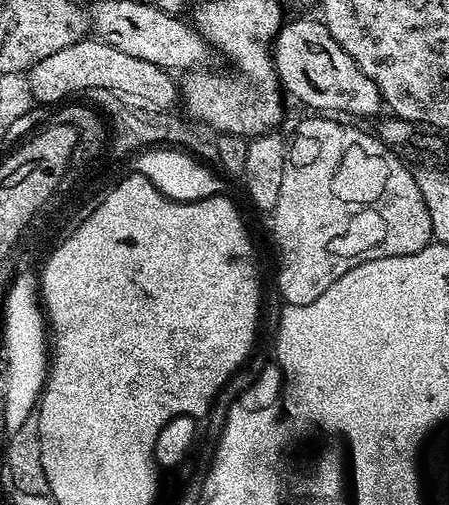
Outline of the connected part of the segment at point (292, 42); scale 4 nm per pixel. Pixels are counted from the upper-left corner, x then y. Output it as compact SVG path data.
M321 18L283 22L274 38L272 54L274 72L278 74L285 94L295 95L304 106L314 110L311 112L354 117L350 115L374 115L378 110L383 110L382 94L380 89L376 89L372 77L368 77L368 73L364 73L364 69L360 69L360 65L356 65L344 49L340 49Z

